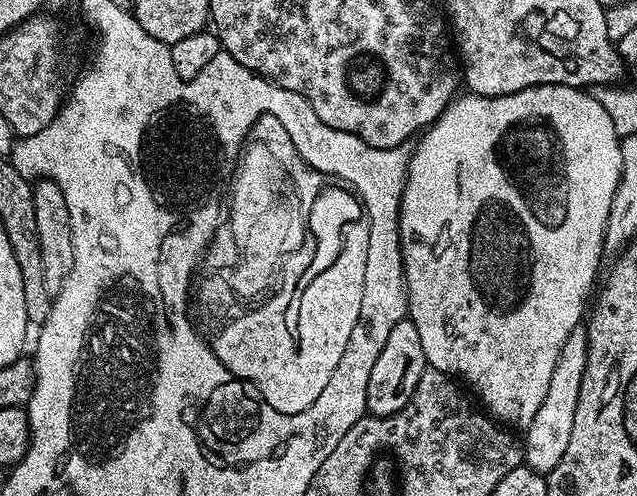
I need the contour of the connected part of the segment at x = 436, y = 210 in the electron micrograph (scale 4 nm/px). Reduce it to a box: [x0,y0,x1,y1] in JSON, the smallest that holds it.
[399,84,621,428]

